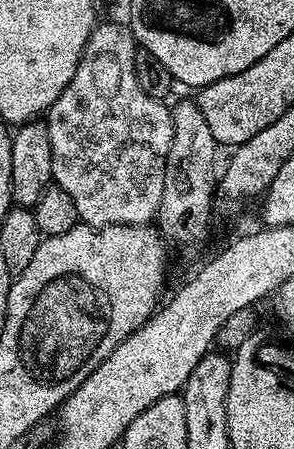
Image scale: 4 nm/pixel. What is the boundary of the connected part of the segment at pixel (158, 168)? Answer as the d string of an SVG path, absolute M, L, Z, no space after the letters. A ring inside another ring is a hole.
M104 22L96 23L93 34L89 34L87 39L87 45L85 50L81 54L81 58L77 62L77 70L73 74L73 78L69 82L69 86L65 86L65 90L61 90L61 94L53 102L53 106L47 109L45 113L45 123L49 130L49 142L51 143L51 149L53 150L53 174L51 175L52 181L58 184L61 190L65 190L65 194L69 194L69 198L73 198L73 206L77 206L77 214L80 221L84 224L88 224L91 228L104 228L105 226L117 226L118 224L145 224L150 225L152 221L158 217L159 207L161 206L161 189L165 187L165 158L169 154L169 146L173 142L173 118L171 117L171 108L166 103L157 98L153 98L149 94L145 94L145 90L141 90L141 82L137 82L137 70L135 69L135 54L137 51L137 45L135 42L135 35L131 33L130 27L126 23L123 24L103 24Z

